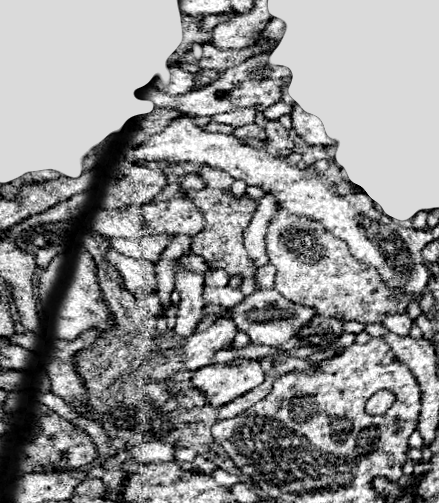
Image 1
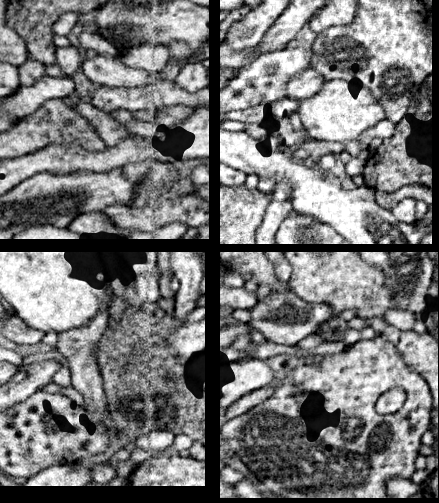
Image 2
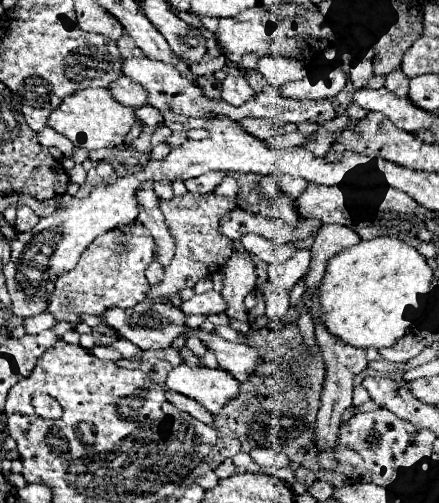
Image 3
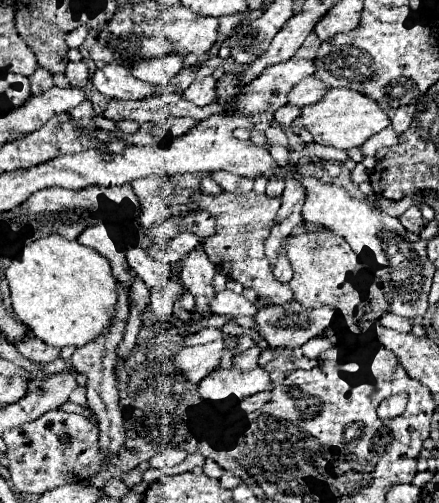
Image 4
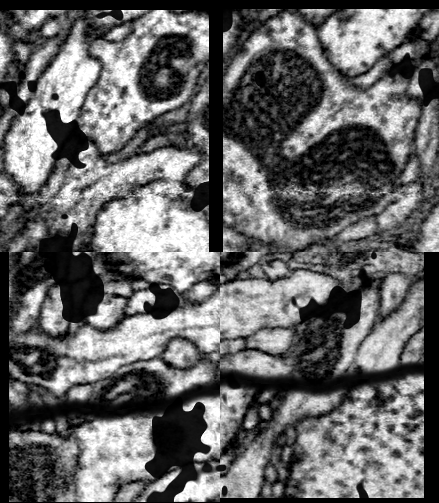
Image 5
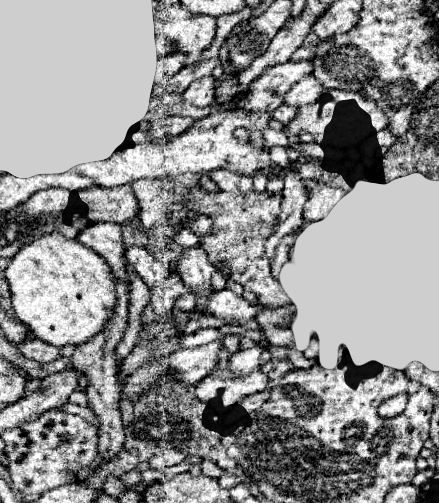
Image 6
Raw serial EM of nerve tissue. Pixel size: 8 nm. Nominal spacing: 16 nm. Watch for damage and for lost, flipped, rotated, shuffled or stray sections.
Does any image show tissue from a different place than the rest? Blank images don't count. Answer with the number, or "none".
5

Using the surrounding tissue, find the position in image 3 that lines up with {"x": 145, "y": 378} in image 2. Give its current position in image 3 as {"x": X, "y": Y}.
{"x": 278, "y": 395}

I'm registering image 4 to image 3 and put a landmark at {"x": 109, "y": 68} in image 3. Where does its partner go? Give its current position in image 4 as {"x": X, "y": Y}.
{"x": 329, "y": 68}

